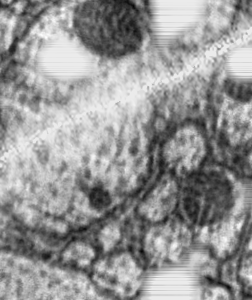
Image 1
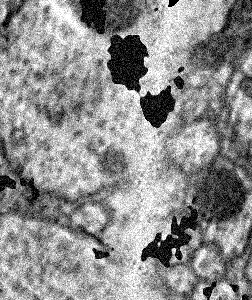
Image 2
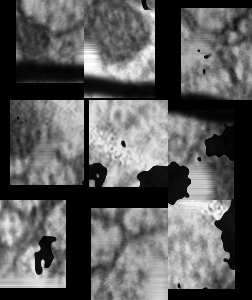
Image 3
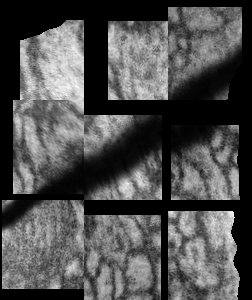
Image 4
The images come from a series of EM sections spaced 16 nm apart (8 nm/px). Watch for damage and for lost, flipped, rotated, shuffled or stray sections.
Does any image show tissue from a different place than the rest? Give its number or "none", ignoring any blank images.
4

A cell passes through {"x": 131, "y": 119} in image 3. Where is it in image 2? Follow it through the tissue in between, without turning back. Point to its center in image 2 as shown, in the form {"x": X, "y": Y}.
{"x": 77, "y": 70}

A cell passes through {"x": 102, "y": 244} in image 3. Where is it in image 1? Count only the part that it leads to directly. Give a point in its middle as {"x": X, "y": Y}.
{"x": 120, "y": 274}

